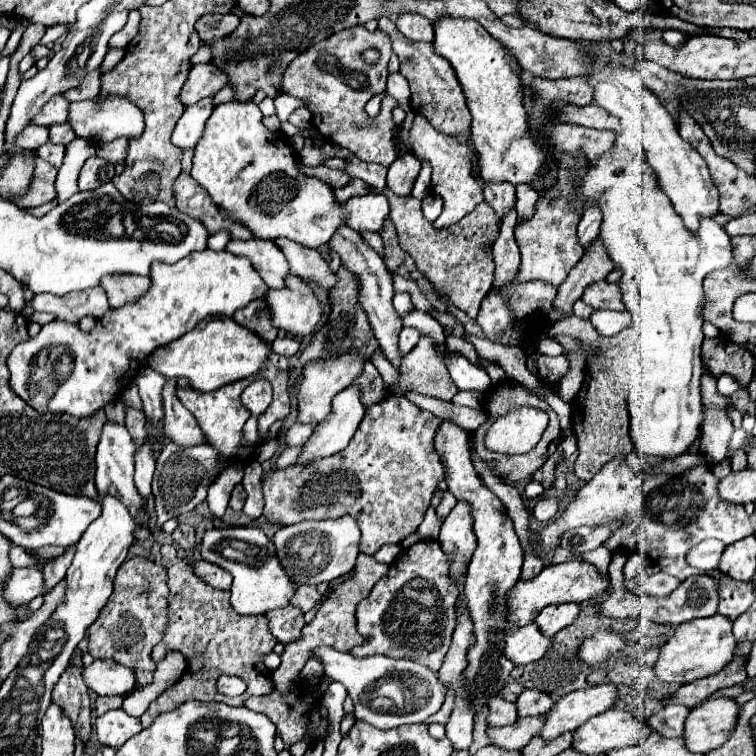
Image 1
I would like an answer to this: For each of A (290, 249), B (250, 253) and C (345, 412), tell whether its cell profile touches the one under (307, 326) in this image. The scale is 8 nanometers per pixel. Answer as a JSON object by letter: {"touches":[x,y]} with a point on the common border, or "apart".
{"A":{"touches":[297,276]},"B":{"touches":[283,285]},"C":"apart"}

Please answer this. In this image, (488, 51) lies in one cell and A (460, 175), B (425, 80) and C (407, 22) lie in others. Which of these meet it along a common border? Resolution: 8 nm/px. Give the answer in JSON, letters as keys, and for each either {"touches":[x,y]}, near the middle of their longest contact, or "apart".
{"A":{"touches":[468,143]},"B":{"touches":[458,81]},"C":{"touches":[434,31]}}

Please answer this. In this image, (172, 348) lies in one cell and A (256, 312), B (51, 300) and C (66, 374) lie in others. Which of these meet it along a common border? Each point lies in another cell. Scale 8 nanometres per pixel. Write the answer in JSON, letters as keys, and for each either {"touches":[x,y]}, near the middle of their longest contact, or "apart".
{"A":{"touches":[250,330]},"B":"apart","C":{"touches":[167,344]}}

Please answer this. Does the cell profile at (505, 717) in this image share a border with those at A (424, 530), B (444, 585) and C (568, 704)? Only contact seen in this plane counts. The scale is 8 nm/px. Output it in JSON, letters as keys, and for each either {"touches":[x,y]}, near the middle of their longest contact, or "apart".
{"A":"apart","B":"apart","C":"apart"}

